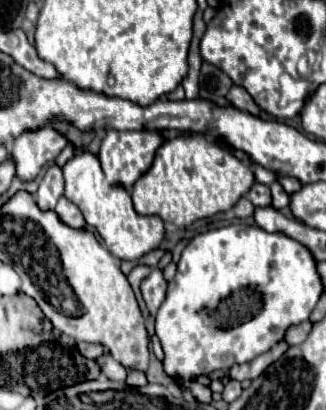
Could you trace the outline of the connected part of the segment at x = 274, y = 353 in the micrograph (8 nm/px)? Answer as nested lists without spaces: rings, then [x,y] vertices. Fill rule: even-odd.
[[[279,342],[279,344],[273,346],[269,352],[257,356],[255,360],[251,360],[251,362],[247,362],[247,364],[237,364],[237,366],[233,366],[233,368],[229,370],[229,376],[231,376],[233,380],[239,380],[239,382],[243,382],[243,380],[255,380],[257,376],[261,376],[261,372],[263,372],[269,364],[277,362],[277,360],[287,352],[287,348],[289,348],[287,342]]]

